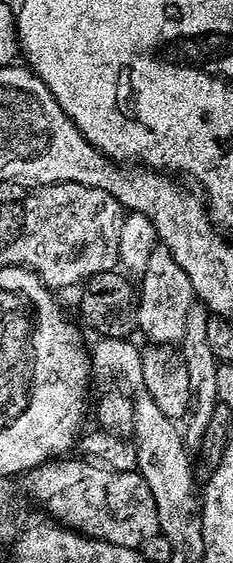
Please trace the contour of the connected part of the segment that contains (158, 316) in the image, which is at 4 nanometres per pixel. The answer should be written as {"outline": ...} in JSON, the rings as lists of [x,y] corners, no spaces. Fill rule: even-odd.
{"outline":[[[164,247],[151,251],[146,273],[139,278],[136,328],[145,332],[152,344],[176,346],[183,339],[183,331],[187,328],[187,313],[194,304],[191,279],[187,279],[187,271],[175,263],[171,251]]]}

